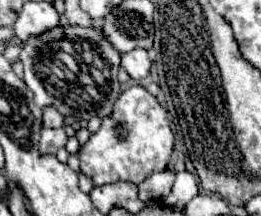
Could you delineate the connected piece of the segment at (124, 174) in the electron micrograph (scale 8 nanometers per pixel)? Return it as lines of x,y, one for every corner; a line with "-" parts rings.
134,85
126,89
114,103
110,117
102,119
100,129
78,149
80,171
92,179
94,185
104,183
142,183
156,171
164,171
172,155
174,135
166,109
144,87

